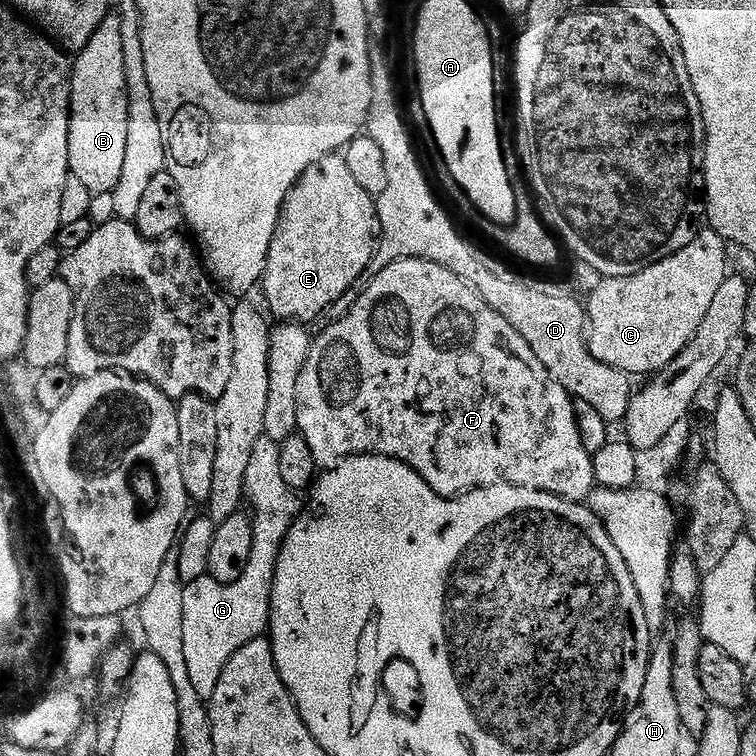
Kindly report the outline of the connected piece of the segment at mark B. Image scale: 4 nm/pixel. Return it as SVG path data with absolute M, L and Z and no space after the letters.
M110 14L94 30L90 42L81 52L75 53L72 64L72 106L68 118L70 142L68 143L68 171L78 178L86 190L93 194L112 192L122 178L122 165L126 159L126 134L128 133L128 87L126 62L122 55L122 22L119 15Z

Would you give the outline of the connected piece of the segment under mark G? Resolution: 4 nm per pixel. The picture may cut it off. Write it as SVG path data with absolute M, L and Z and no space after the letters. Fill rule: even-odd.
M261 438L254 446L254 454L250 454L250 462L246 465L246 482L244 483L244 494L246 497L246 504L250 509L252 517L252 530L254 532L254 546L250 550L250 562L246 562L246 570L242 574L242 578L238 578L238 582L233 584L220 584L211 578L202 580L195 580L184 586L186 597L183 599L183 649L186 654L187 673L190 674L191 685L194 686L195 693L198 694L201 700L207 702L212 699L214 689L218 687L218 678L222 674L222 670L226 670L226 662L230 662L230 658L234 658L234 654L238 654L238 650L242 646L246 646L246 642L254 642L261 639L268 632L268 615L272 609L272 587L274 586L274 578L276 577L276 567L278 566L278 554L284 545L286 534L290 530L290 526L300 514L302 507L301 501L296 501L297 493L293 489L286 486L286 481L282 478L280 467L278 466L278 450L280 449L279 443L275 440Z

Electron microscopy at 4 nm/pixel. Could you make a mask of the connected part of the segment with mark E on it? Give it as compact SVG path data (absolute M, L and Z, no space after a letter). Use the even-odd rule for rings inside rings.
M333 154L322 158L318 162L314 162L302 174L302 178L298 178L298 182L290 190L290 194L286 194L284 205L280 211L280 217L276 223L274 230L274 238L270 242L270 250L268 257L264 263L264 278L262 281L262 289L264 288L264 300L268 303L267 311L277 316L280 322L295 322L305 326L311 325L311 320L316 320L331 304L336 304L356 283L361 283L360 275L368 272L370 262L376 253L376 245L378 243L378 233L380 232L380 213L378 211L377 201L370 194L366 194L366 190L362 190L362 186L358 186L351 171L346 167L346 158L343 154Z

